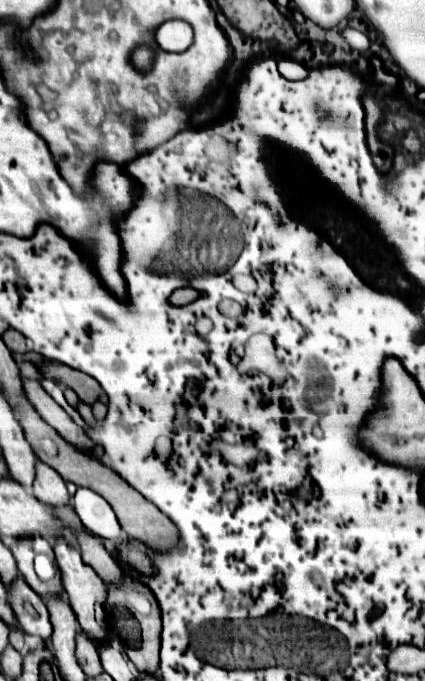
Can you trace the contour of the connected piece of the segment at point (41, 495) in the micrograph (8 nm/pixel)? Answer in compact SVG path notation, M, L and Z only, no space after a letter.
M44 462L36 464L36 480L34 480L32 492L40 502L50 504L54 508L72 504L72 498L66 490L66 482L60 478L60 474L56 470L52 470Z

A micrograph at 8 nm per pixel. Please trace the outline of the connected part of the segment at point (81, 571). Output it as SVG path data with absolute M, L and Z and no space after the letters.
M56 540L52 548L54 548L54 554L56 554L56 562L58 562L60 570L62 570L64 590L66 590L66 594L68 594L68 602L70 602L70 606L72 606L76 618L78 618L78 624L80 624L82 632L84 632L88 638L92 638L94 642L98 642L98 644L100 644L100 642L106 642L106 640L104 640L106 634L102 632L102 628L98 626L98 622L96 622L96 618L94 618L94 606L96 606L96 604L102 604L102 606L106 604L106 588L108 588L108 586L100 580L100 576L98 576L88 564L84 564L80 552L74 550L72 546L68 546L64 540Z

